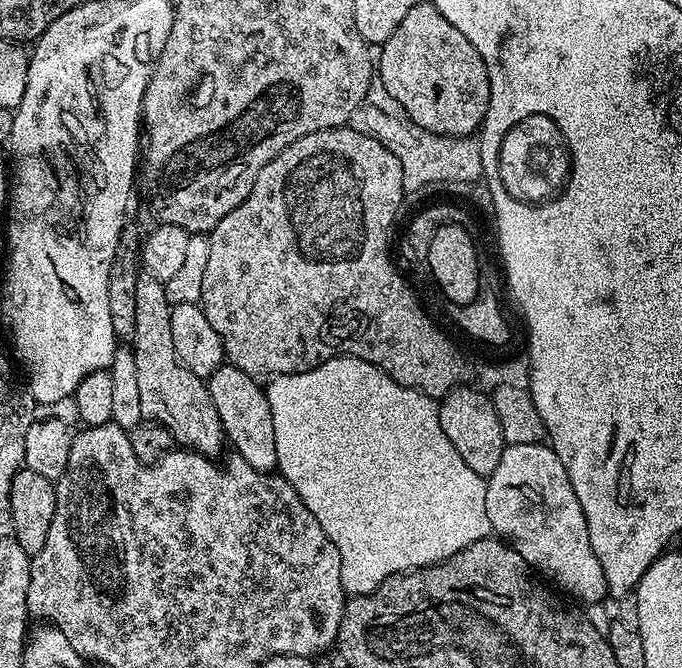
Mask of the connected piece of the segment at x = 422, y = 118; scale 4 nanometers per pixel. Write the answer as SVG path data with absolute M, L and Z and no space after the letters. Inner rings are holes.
M432 3L414 6L379 52L378 78L418 126L438 136L472 136L483 124L490 102L486 66L478 50Z

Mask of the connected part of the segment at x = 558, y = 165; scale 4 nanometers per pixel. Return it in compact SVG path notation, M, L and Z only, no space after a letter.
M544 112L520 116L520 120L504 128L500 144L496 144L494 170L499 184L504 184L504 188L532 188L532 196L524 196L524 192L520 192L516 200L520 200L520 204L532 204L534 210L560 204L568 186L572 185L572 180L564 176L564 156L560 156L560 148L564 148L564 152L572 152L572 144L568 144L568 140L560 140L560 128L555 118Z

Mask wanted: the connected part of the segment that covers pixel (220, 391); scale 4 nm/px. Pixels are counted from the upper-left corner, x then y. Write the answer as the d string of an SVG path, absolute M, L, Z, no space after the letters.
M224 363L214 374L207 377L208 393L218 410L218 418L224 427L224 434L229 445L234 447L235 455L241 456L254 470L271 472L276 468L278 450L274 446L274 418L270 414L268 393L261 381L250 378L233 364Z

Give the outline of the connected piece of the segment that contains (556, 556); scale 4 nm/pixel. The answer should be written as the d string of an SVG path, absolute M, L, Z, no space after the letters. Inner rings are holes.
M544 442L526 446L509 444L502 454L502 462L498 462L494 474L486 479L486 514L493 533L515 552L522 554L533 573L539 574L549 585L557 584L552 586L561 593L564 591L565 597L573 596L584 606L601 603L608 596L606 574L602 574L602 562L598 562L598 554L594 554L594 546L590 546L590 530L586 526L586 514L582 514L582 506L578 503L578 494L574 494L566 466L562 466L552 447Z

